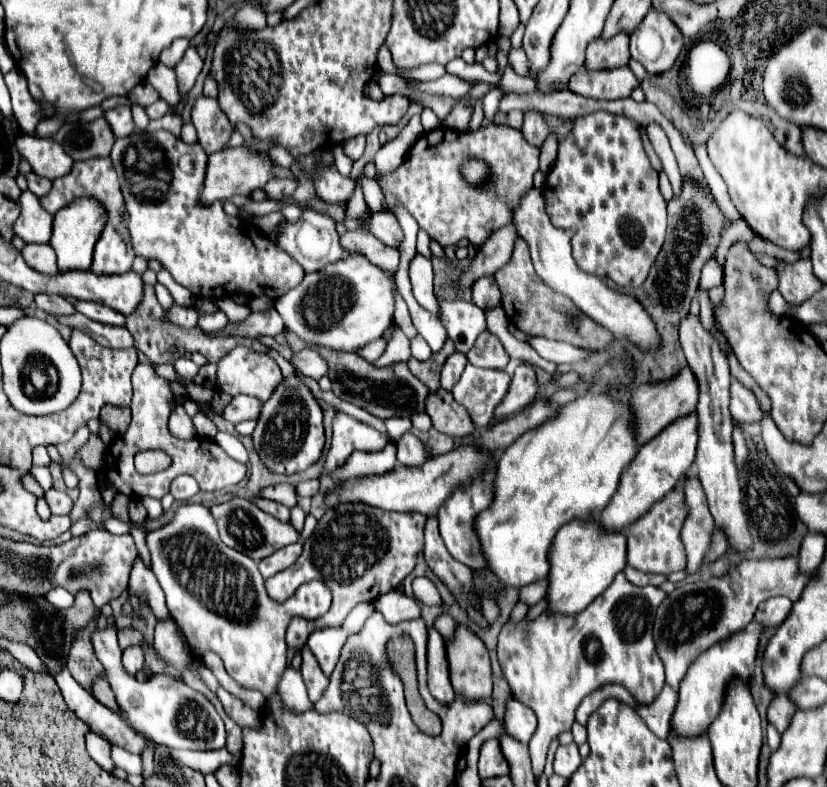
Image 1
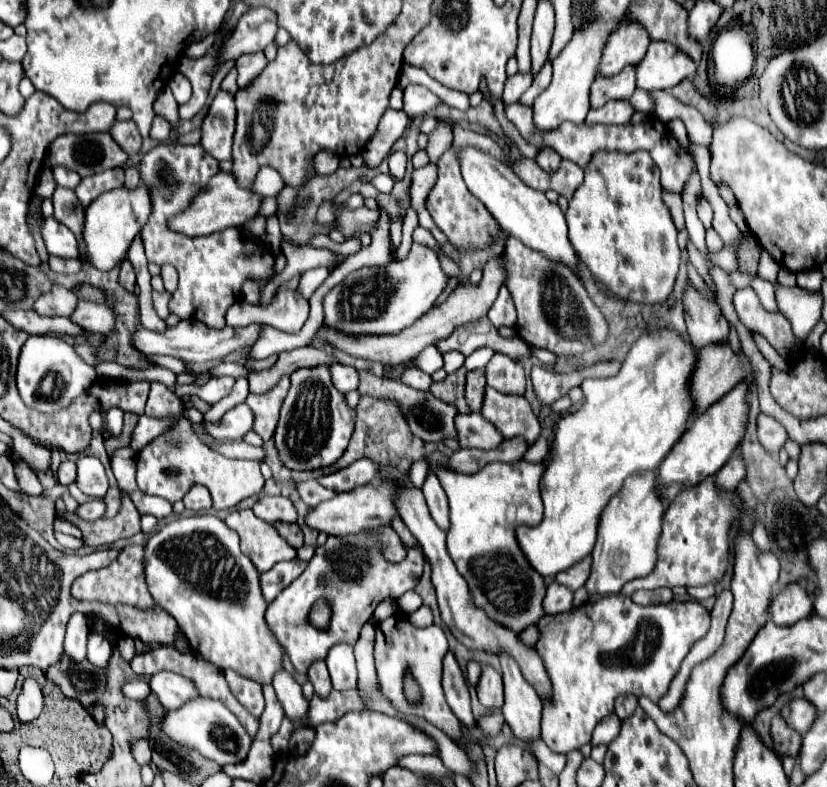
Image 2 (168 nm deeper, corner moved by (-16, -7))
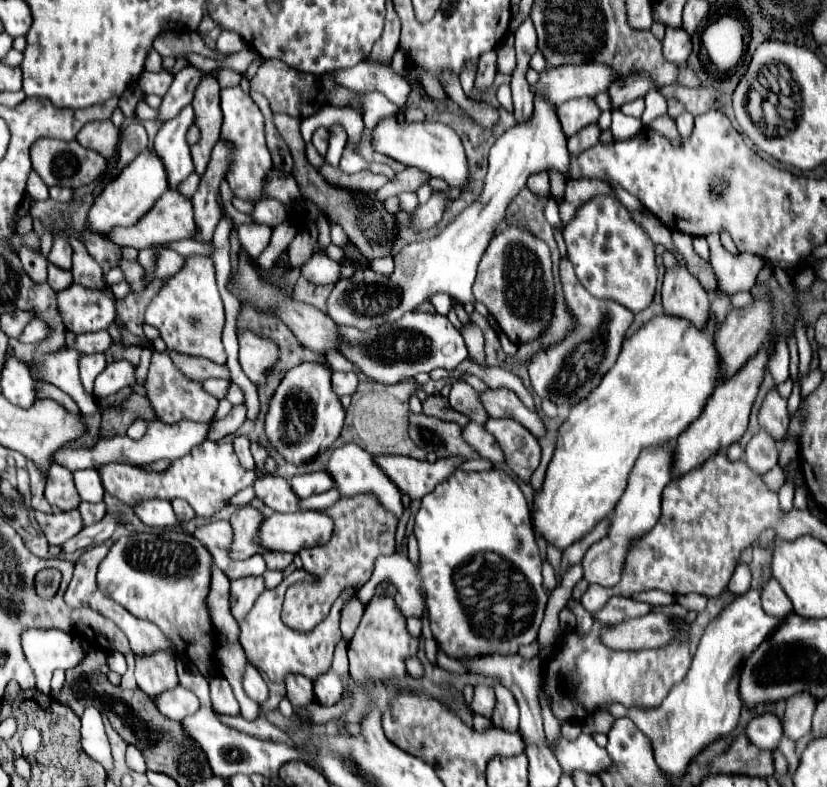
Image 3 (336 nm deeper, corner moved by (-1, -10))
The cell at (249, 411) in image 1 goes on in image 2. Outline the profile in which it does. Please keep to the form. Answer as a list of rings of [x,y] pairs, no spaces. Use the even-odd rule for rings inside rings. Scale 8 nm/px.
[[[246,403],[232,407],[218,423],[204,423],[206,433],[214,439],[242,439],[244,433],[254,429],[254,413]]]

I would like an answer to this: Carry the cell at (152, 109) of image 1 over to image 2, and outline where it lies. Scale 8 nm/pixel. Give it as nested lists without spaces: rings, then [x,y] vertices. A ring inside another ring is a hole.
[[[154,117],[150,137],[154,137],[156,141],[166,141],[170,137],[170,131],[172,131],[172,125],[164,117]]]

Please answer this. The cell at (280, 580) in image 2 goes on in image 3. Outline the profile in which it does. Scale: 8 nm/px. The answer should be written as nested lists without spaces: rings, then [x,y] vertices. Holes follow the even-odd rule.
[[[241,578],[233,580],[229,588],[229,608],[237,622],[245,618],[245,614],[251,610],[257,596],[265,590],[263,578]]]

